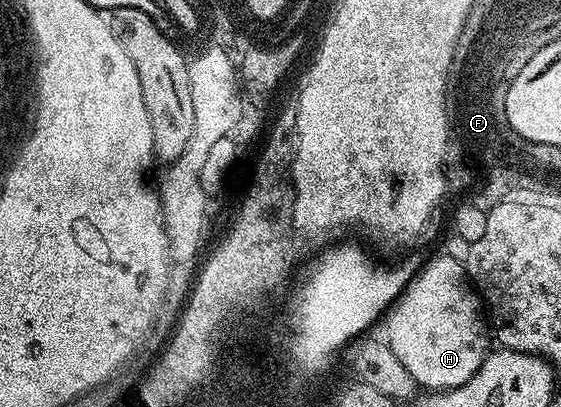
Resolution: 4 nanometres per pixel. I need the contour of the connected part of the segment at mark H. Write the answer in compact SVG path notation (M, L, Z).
M446 254L439 255L424 264L386 312L386 342L398 354L398 362L410 370L417 385L424 390L462 386L474 378L490 351L486 312L468 279L465 265Z

